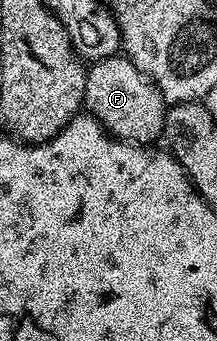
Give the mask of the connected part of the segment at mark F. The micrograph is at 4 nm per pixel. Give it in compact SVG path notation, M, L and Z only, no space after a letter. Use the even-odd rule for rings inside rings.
M122 53L96 59L87 67L83 101L86 110L102 123L103 130L117 139L151 145L162 136L169 104L151 78Z

